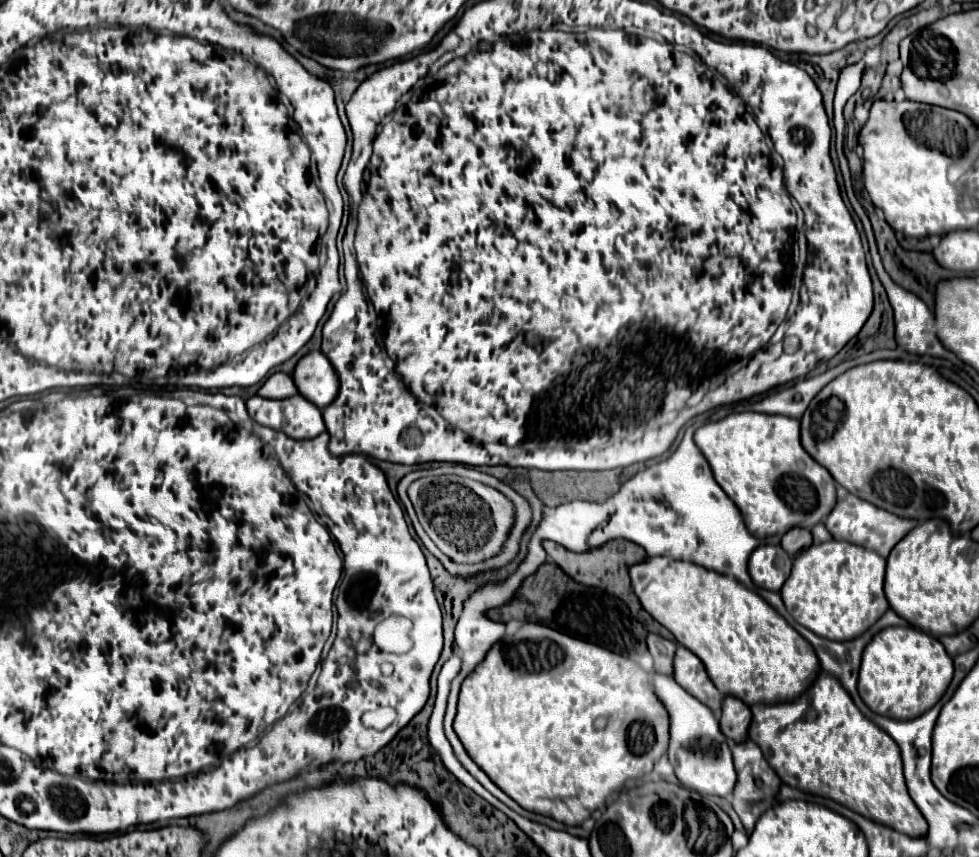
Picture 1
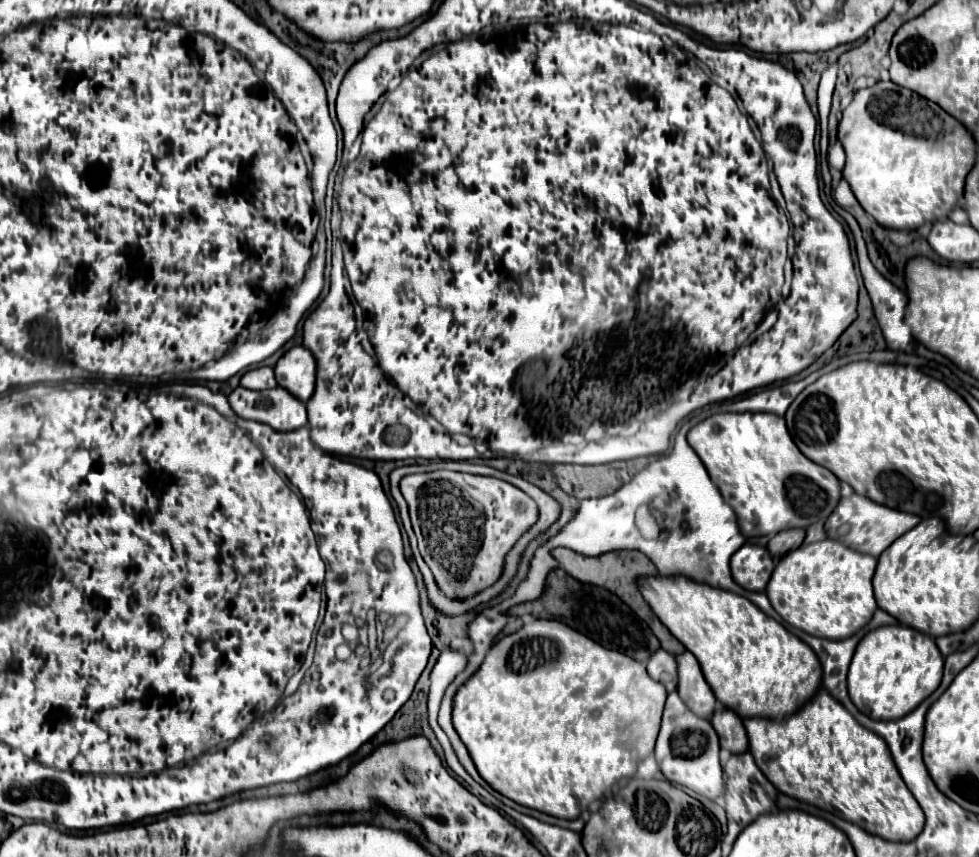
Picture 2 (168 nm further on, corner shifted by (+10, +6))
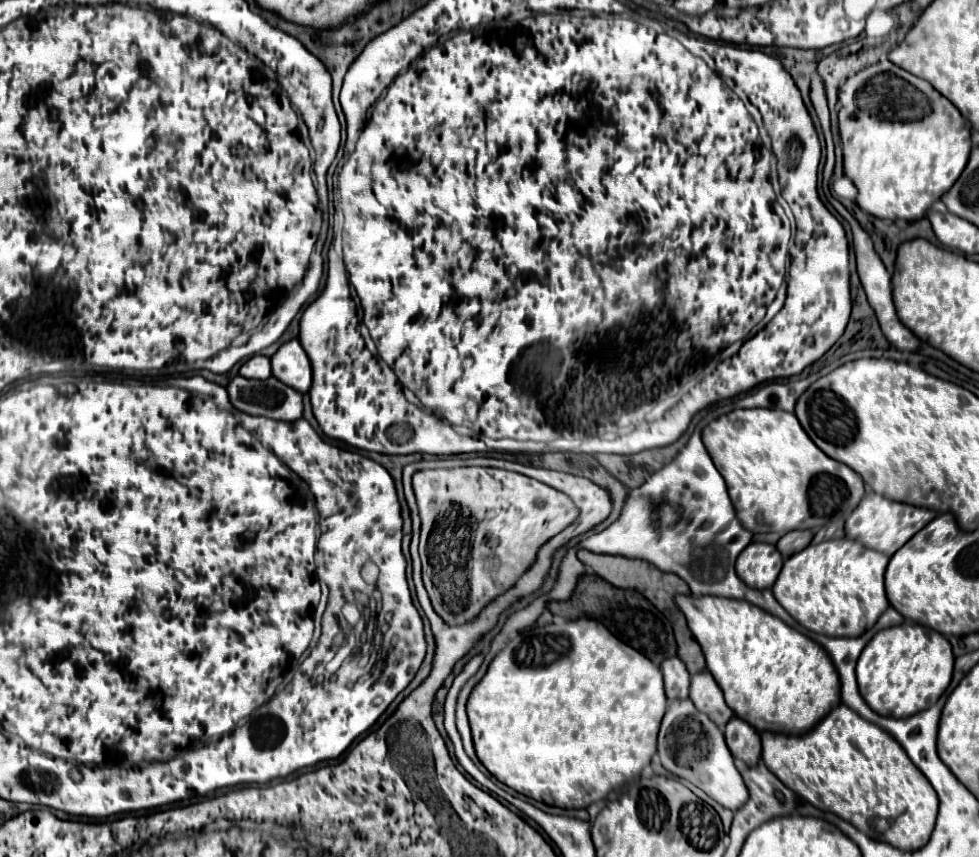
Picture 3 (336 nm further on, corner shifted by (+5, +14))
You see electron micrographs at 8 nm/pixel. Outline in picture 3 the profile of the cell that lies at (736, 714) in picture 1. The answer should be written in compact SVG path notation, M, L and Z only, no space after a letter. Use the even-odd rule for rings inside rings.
M733 716L725 726L725 740L731 754L743 760L747 766L755 766L761 758L761 738L759 732L745 720Z

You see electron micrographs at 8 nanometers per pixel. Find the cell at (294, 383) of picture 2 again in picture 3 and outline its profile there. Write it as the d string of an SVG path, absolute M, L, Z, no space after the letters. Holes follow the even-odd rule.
M299 340L285 342L275 356L271 358L271 370L275 378L281 378L287 386L297 388L299 392L309 392L311 388L311 362L299 344Z

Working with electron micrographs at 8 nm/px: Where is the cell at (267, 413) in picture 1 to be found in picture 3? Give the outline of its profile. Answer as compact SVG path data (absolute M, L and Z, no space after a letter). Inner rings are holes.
M235 376L227 386L231 404L253 416L267 416L273 420L293 422L303 416L303 400L301 394L285 384L281 384L275 376L269 380L249 380L243 376Z

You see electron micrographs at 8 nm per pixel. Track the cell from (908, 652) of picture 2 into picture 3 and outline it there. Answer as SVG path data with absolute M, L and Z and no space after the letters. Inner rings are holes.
M903 622L879 630L865 646L857 660L859 692L881 716L905 718L931 706L949 686L953 674L951 644L943 634L929 630L917 622Z

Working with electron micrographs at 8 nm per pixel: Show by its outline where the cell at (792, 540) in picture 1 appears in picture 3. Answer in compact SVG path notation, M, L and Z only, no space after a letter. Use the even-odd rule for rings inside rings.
M793 530L793 532L787 532L785 536L779 538L777 542L777 550L781 552L783 558L789 558L791 554L803 550L813 538L813 530Z

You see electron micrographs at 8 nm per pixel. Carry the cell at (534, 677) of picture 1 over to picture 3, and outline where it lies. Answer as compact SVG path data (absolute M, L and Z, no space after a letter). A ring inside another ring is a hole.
M591 618L561 620L561 622L551 622L547 626L525 628L513 640L509 640L505 644L505 648L493 658L485 676L473 688L473 692L467 700L467 714L469 714L471 732L473 732L475 752L477 752L477 758L481 760L481 764L505 786L509 786L533 800L545 802L549 806L559 806L559 808L587 808L589 804L607 796L615 786L631 780L635 774L641 774L643 766L647 766L651 762L651 756L657 750L657 732L659 732L659 724L665 714L665 708L667 708L667 698L665 698L663 674L661 674L659 666L655 666L647 656L643 656L635 648L617 640L603 624L599 624Z

